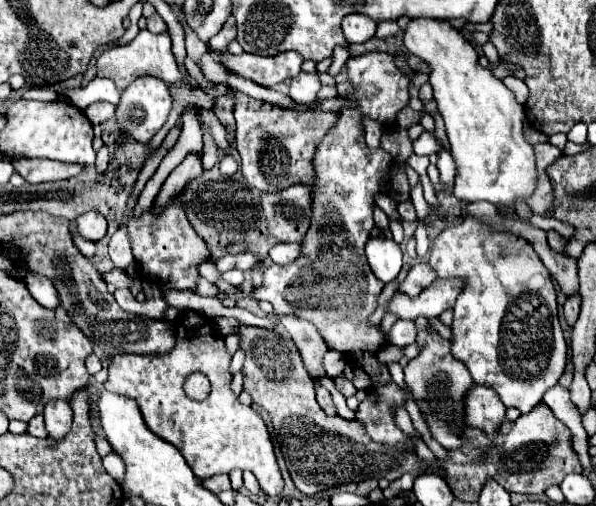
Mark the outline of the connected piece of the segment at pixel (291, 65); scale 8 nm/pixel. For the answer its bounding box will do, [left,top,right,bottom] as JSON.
[221,51,303,87]

